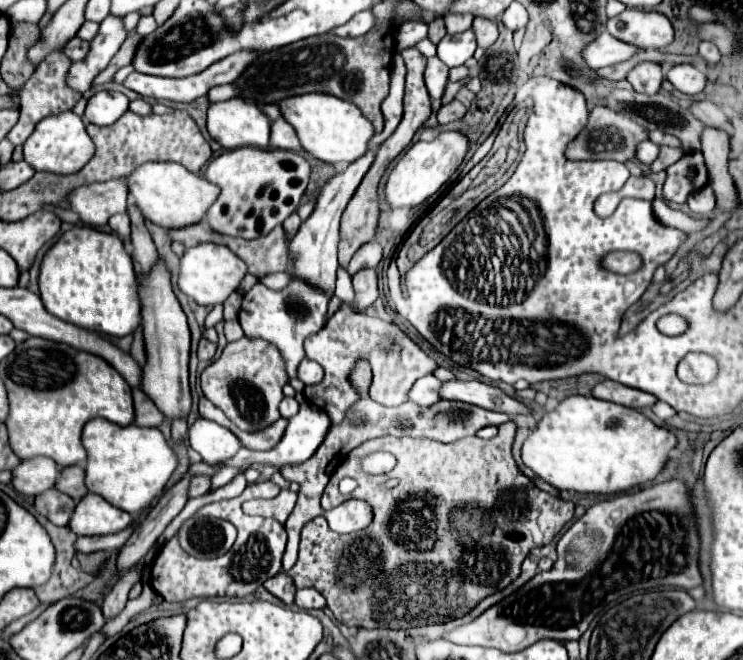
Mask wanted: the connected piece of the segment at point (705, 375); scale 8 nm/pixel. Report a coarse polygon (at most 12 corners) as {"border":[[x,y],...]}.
{"border":[[689,353],[677,374],[687,384],[711,382],[718,372],[714,358]]}

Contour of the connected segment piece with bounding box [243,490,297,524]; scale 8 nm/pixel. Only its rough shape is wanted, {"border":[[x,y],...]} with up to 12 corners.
{"border":[[281,490],[271,500],[249,500],[243,504],[247,514],[279,520],[289,518],[297,494]]}

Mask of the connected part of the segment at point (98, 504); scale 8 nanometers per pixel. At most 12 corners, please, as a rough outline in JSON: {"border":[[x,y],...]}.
{"border":[[91,492],[69,520],[77,536],[115,534],[131,526],[127,512]]}

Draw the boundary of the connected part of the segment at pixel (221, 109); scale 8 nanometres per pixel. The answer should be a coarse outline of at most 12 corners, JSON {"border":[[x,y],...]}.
{"border":[[255,104],[209,106],[207,130],[225,150],[267,148],[271,122]]}

